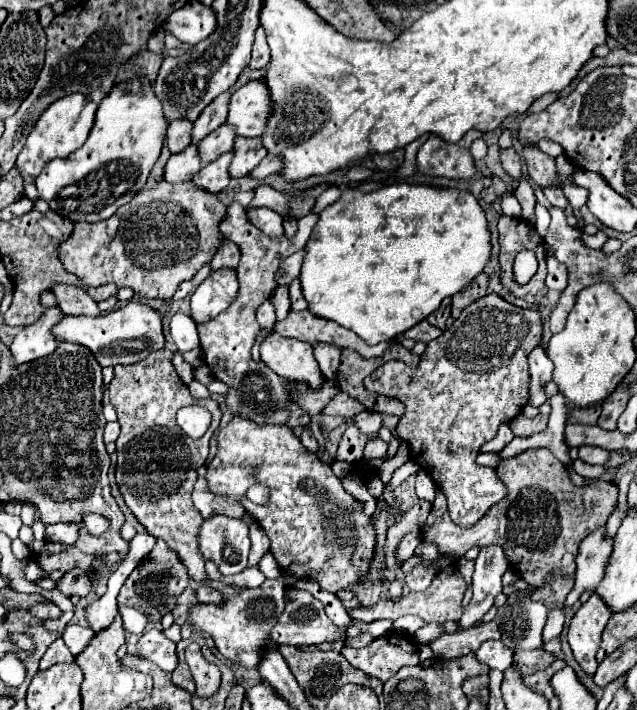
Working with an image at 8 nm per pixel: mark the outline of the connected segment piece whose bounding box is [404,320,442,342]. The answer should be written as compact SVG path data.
M422 320L420 324L416 324L416 326L414 326L410 332L406 332L404 336L406 336L406 338L412 338L412 340L420 340L420 342L430 342L430 340L438 338L440 334L442 334L440 328L432 326L428 320Z

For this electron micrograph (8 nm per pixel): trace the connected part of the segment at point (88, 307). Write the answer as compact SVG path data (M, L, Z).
M58 284L52 288L52 292L58 298L58 306L64 314L72 314L72 316L98 316L98 304L78 286L66 286L66 284Z

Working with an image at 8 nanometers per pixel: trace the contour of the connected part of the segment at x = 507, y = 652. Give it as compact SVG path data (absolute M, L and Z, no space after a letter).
M486 640L478 648L476 656L482 664L486 664L490 668L496 668L496 670L502 670L502 672L512 664L512 650L498 640Z

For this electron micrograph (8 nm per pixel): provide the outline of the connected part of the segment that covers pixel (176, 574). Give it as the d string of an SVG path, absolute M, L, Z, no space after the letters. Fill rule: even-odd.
M158 540L154 550L146 556L144 564L140 564L128 576L128 580L124 582L124 586L122 586L120 594L118 594L118 602L136 608L138 612L146 614L148 620L158 622L164 614L172 612L172 608L176 606L176 598L184 592L186 586L188 586L188 572L186 572L186 568L176 558L176 554L170 552L170 548L164 544L164 540Z

